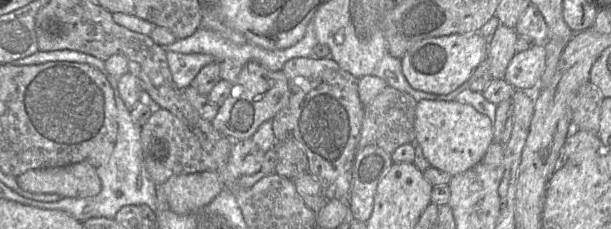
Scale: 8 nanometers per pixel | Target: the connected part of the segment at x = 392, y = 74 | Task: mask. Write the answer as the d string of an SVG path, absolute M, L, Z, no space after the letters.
M387 53L376 66L373 75L383 79L386 84L399 91L411 95L417 102L423 99L437 101L454 101L457 95L468 88L468 81L459 86L455 91L446 94L438 95L415 90L408 83L402 73L401 60Z

